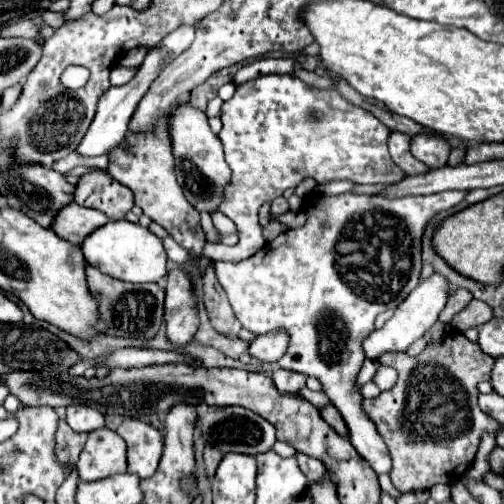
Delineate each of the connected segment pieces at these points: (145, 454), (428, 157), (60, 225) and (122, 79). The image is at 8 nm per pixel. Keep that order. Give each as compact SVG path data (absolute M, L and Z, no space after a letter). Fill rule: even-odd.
M126 418L116 430L128 446L128 474L136 474L140 480L150 478L160 462L164 440L154 426Z
M414 136L410 140L410 152L414 158L418 158L420 162L424 162L428 168L442 168L448 162L448 154L450 154L450 144L442 138L436 136Z
M72 202L68 204L68 208L62 208L56 214L56 220L52 222L52 230L64 240L72 244L80 244L92 230L96 230L106 222L108 216L104 216L102 212L92 208L82 208Z
M114 66L114 70L112 70L112 74L110 74L110 82L114 84L114 86L120 86L120 84L126 84L130 78L134 76L134 72L132 72L132 68L124 68L124 66Z

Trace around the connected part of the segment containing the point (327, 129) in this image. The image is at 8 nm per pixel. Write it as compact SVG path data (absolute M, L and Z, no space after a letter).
M268 74L268 76L258 76L258 78L254 78L254 80L246 82L246 84L240 84L238 90L236 90L236 94L234 94L234 98L232 98L230 102L224 102L224 106L222 106L222 124L224 124L224 128L220 130L218 138L220 138L222 144L224 144L224 154L226 154L226 162L228 162L228 166L230 166L230 170L232 170L232 180L230 180L230 186L226 188L226 198L224 198L224 202L220 204L220 212L234 220L234 224L238 226L238 238L240 238L240 240L238 240L236 246L232 247L223 247L223 244L220 243L206 243L206 246L202 251L202 256L212 258L214 262L216 262L216 260L240 262L240 260L246 260L246 258L250 258L252 254L256 254L256 252L264 246L262 228L258 228L258 208L260 208L264 202L272 202L274 198L282 196L284 190L298 186L306 176L312 176L312 178L318 180L318 182L344 180L344 178L346 178L346 180L352 180L352 182L356 182L356 184L400 182L400 180L404 178L402 170L392 162L392 158L390 158L390 154L388 154L388 128L386 128L380 120L376 120L370 112L366 112L366 110L362 110L362 108L358 108L358 106L346 102L336 90L320 90L320 88L312 88L312 86L304 84L300 78L296 78L296 76L286 76L286 74Z

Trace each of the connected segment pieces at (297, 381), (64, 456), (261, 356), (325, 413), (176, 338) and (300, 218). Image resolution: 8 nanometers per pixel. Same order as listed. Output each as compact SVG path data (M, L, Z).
M282 368L272 374L272 380L280 392L294 392L296 394L306 386L306 376L300 376L296 372L288 372Z
M60 420L58 424L58 432L56 432L56 456L60 462L70 462L76 464L84 442L86 442L86 432L74 432L64 420Z
M268 332L264 336L256 336L250 344L250 354L260 362L276 362L284 356L288 348L288 332Z
M328 406L328 408L324 408L322 412L322 418L340 434L340 436L344 436L344 438L348 438L348 428L346 428L346 424L344 424L344 418L340 416L340 412L334 408L334 406Z
M178 268L168 272L164 320L166 336L172 340L172 344L188 344L198 330L198 310L192 284L188 276Z
M302 210L289 211L286 214L277 217L275 220L282 222L288 228L299 228L306 222L306 214Z

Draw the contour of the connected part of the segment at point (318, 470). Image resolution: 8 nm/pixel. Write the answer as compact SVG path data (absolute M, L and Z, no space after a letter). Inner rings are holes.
M300 452L296 454L296 460L298 460L298 466L300 466L300 470L304 472L304 476L308 478L310 484L318 484L320 480L324 480L326 468L324 468L324 464L320 460L310 458L306 454L300 454Z

